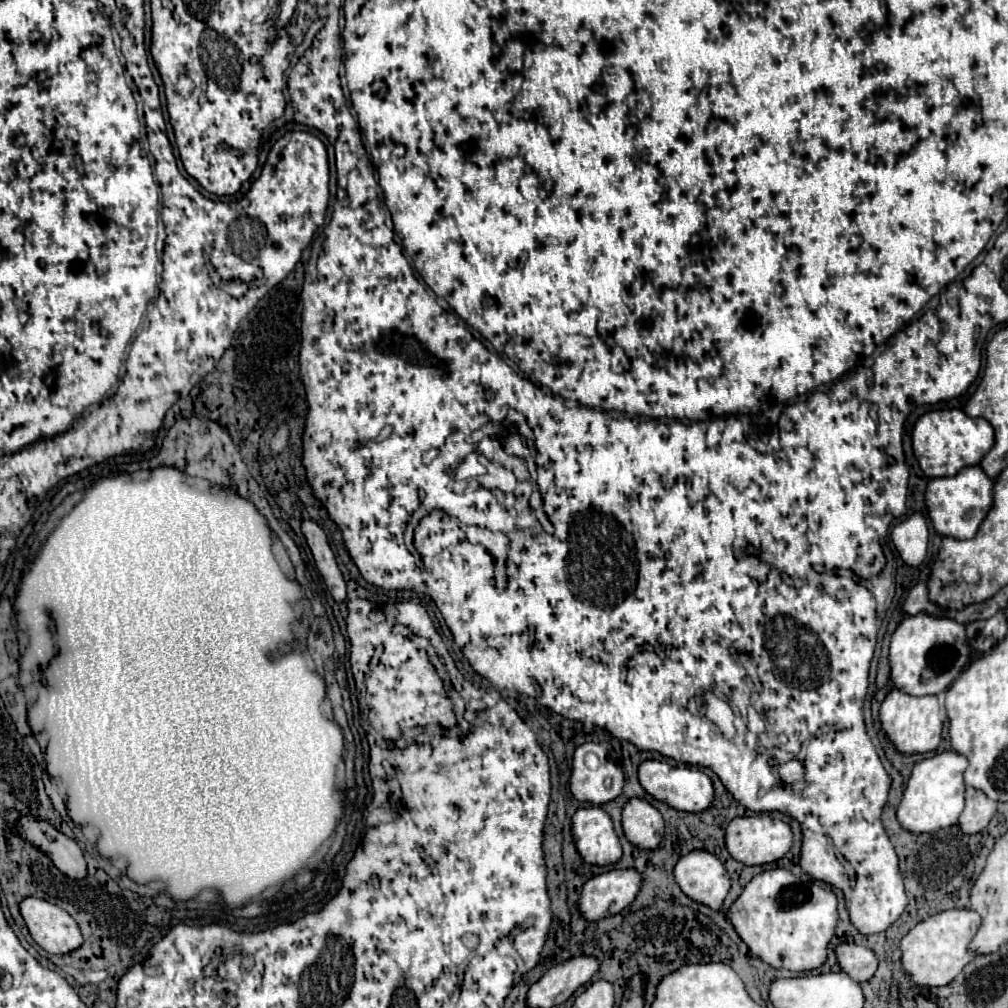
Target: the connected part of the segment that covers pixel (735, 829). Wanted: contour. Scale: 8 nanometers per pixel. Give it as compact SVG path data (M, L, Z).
M750 815L750 817L734 817L726 827L726 849L728 853L744 863L744 865L766 865L784 857L792 847L792 829L770 815Z

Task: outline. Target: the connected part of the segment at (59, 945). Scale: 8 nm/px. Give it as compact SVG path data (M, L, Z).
M24 899L20 905L22 917L28 925L32 939L48 953L64 955L82 945L82 933L78 923L60 907L44 899Z

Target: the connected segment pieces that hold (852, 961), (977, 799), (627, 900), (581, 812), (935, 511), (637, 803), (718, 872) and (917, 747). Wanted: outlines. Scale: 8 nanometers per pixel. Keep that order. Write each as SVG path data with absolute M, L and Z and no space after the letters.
M842 943L834 947L834 953L836 953L836 961L840 969L858 983L868 981L878 967L876 955L868 947L862 947L862 945Z
M970 787L966 789L964 797L966 797L966 807L964 807L962 815L960 815L958 827L966 835L980 833L982 829L986 829L986 825L994 817L998 803L990 801L984 793L978 793L976 789L970 789Z
M612 869L588 879L578 899L580 917L596 923L620 913L634 901L640 885L642 877L636 869Z
M582 807L572 817L572 835L578 855L590 865L614 865L622 857L614 825L600 807Z
M978 465L962 469L962 473L956 473L954 477L930 479L924 501L936 533L952 539L972 539L992 507L992 489L994 481Z
M632 797L622 809L622 829L632 845L656 849L664 835L664 819L648 801Z
M692 851L678 859L674 867L678 887L696 903L714 911L720 909L730 889L730 877L718 857L706 851Z
M892 689L884 703L880 705L880 725L894 749L902 755L914 755L914 753L928 753L934 751L940 743L942 735L942 703L936 695L924 695L924 697L914 697L906 695L898 689Z

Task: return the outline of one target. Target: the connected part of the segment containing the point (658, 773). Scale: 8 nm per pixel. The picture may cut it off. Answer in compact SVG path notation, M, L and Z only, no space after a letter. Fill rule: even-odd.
M648 759L642 761L638 767L638 779L640 785L644 787L644 791L648 795L652 795L654 799L678 809L678 811L704 811L712 805L712 797L714 797L714 787L708 775L704 775L700 769L694 767L686 767L686 765L672 765L668 761L656 761L656 759Z

